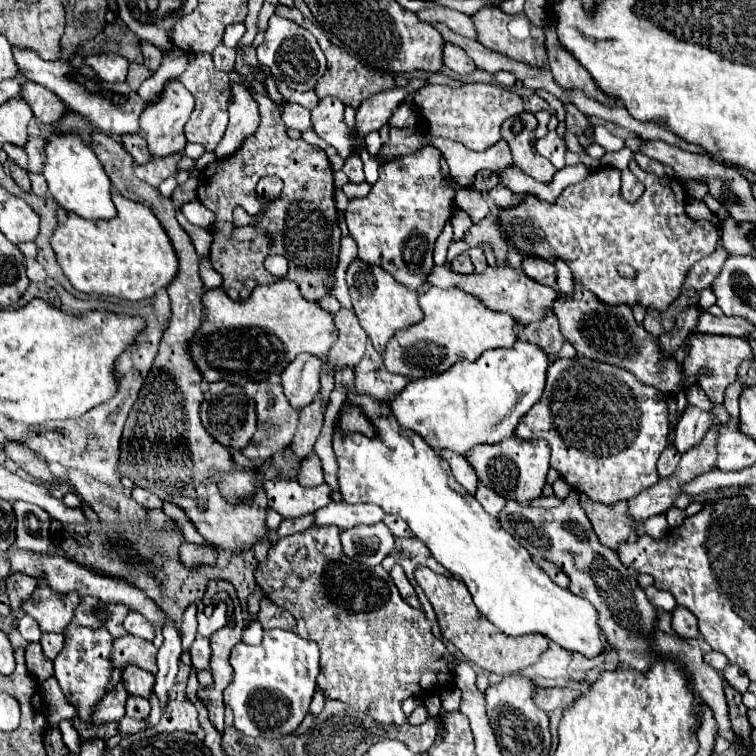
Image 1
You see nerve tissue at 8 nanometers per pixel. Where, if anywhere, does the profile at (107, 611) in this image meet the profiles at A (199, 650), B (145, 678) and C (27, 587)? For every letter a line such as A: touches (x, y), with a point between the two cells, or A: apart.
A: apart
B: apart
C: apart

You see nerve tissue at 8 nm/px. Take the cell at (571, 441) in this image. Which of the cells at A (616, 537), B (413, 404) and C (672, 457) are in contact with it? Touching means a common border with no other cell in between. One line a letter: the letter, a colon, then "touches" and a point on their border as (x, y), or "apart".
A: touches (599, 502)
B: touches (536, 401)
C: touches (657, 460)

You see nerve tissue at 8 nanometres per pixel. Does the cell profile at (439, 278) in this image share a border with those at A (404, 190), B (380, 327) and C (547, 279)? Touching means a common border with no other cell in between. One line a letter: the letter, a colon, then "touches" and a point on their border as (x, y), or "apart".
A: touches (429, 275)
B: apart
C: touches (535, 281)

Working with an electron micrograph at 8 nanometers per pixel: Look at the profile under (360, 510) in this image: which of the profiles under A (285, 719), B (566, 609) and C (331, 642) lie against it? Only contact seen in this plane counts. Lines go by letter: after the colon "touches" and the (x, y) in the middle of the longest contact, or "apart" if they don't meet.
A: apart
B: touches (365, 502)
C: touches (328, 524)

